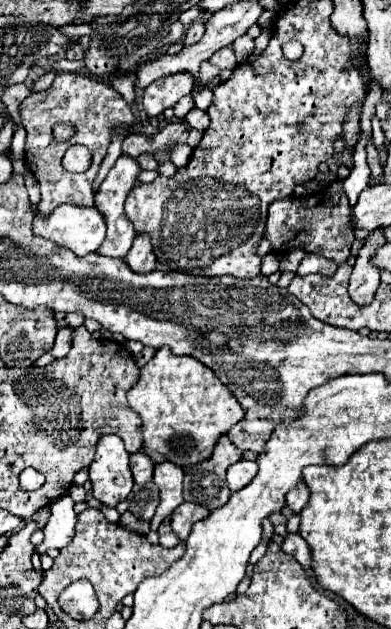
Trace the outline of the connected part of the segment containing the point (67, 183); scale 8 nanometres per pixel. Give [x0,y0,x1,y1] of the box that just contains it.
[19,73,135,213]

